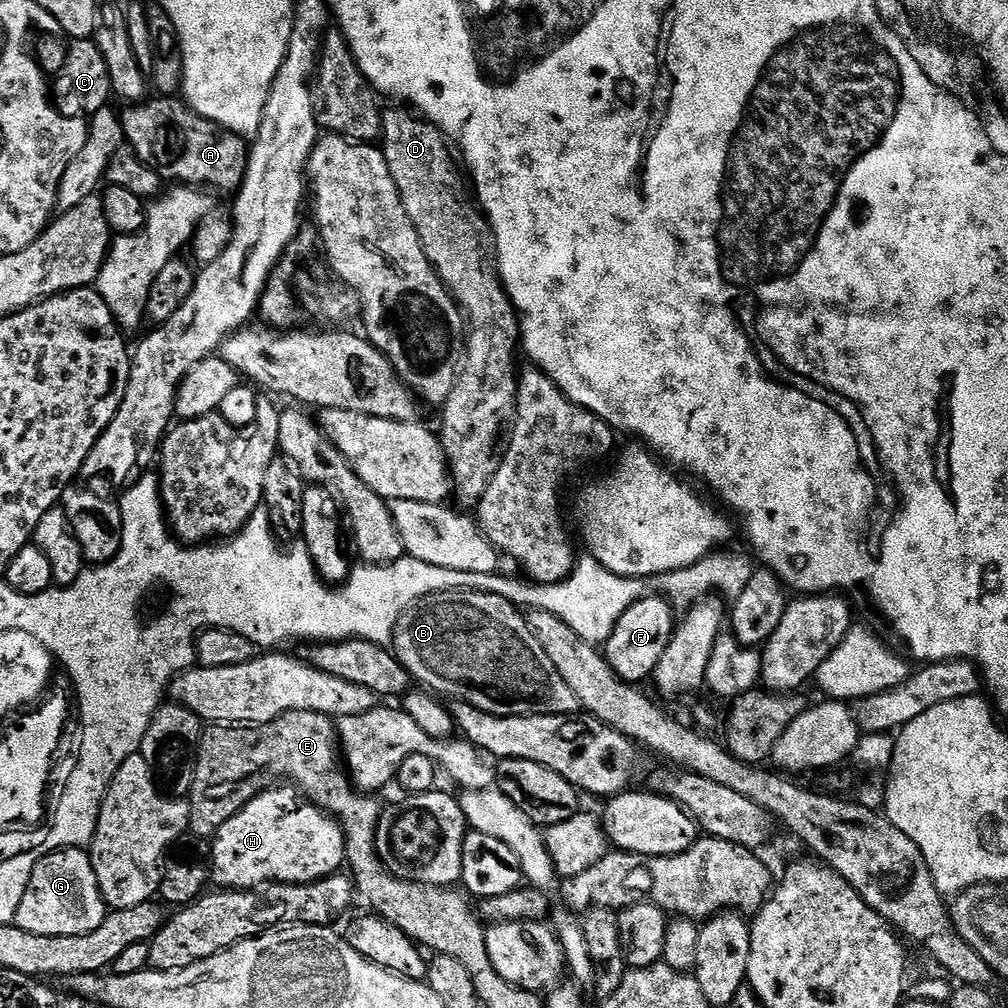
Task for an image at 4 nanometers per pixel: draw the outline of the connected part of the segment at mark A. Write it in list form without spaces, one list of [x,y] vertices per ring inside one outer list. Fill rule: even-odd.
[[[155,99],[133,103],[122,112],[120,124],[124,128],[127,147],[161,177],[173,176],[176,179],[173,181],[184,186],[217,188],[229,194],[239,192],[248,165],[249,141],[202,118],[183,99]]]

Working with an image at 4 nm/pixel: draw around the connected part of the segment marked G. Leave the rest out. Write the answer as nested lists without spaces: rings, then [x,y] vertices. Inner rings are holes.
[[[62,848],[36,862],[14,923],[22,930],[30,930],[30,934],[77,936],[98,930],[109,911],[100,893],[91,855],[84,848]]]

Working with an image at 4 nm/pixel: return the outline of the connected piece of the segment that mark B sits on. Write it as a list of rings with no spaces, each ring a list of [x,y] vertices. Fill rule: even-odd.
[[[435,592],[432,596],[424,596],[416,604],[412,604],[398,618],[398,626],[392,635],[391,647],[396,653],[396,657],[402,662],[402,666],[412,675],[413,681],[420,680],[425,689],[439,694],[444,698],[455,698],[464,700],[470,706],[478,706],[478,710],[486,710],[495,716],[537,716],[538,714],[558,714],[559,716],[571,716],[581,711],[578,698],[566,682],[562,682],[562,674],[554,670],[554,662],[550,662],[546,650],[542,650],[542,642],[534,638],[530,630],[525,613],[511,604],[506,598],[498,598],[498,594],[484,594],[482,592]]]

